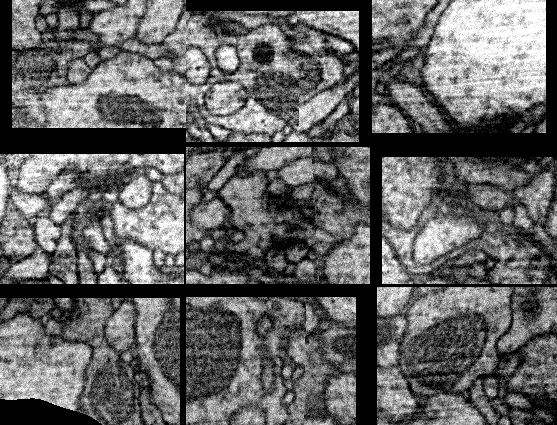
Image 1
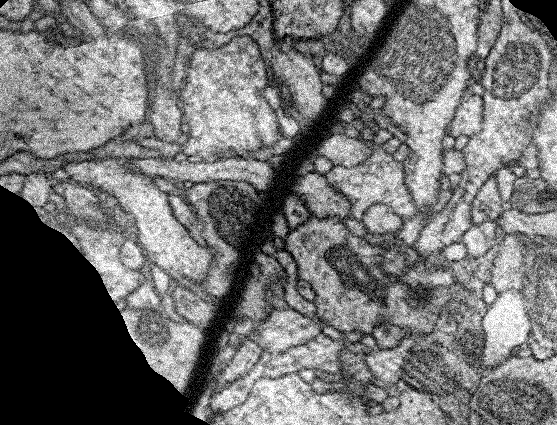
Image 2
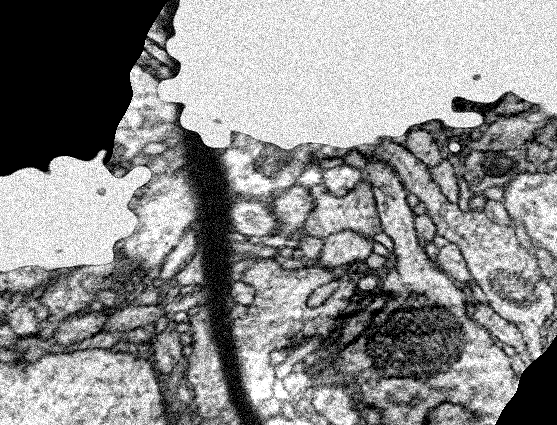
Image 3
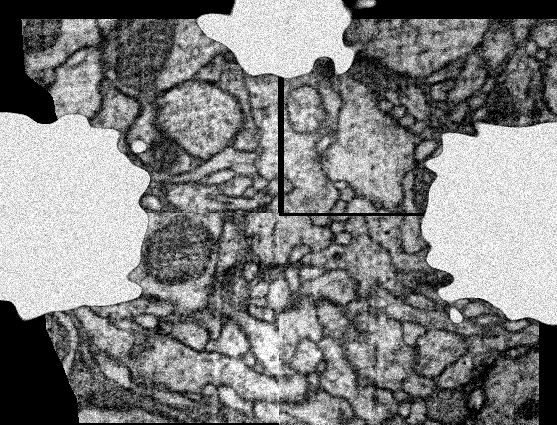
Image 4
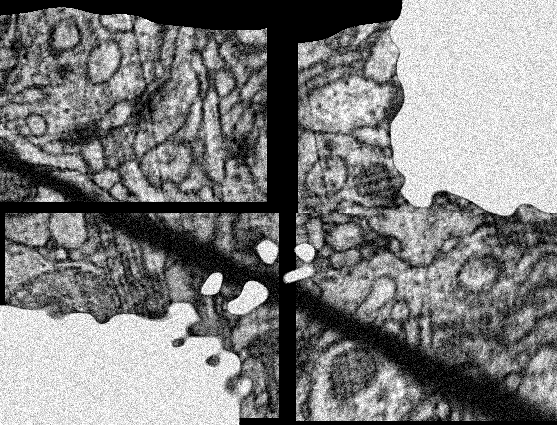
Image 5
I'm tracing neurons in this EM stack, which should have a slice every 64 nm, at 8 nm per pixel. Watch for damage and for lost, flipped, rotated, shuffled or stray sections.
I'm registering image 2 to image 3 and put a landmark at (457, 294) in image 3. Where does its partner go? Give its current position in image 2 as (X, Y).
(460, 81)

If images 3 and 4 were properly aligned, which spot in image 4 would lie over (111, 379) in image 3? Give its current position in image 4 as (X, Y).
(437, 37)

